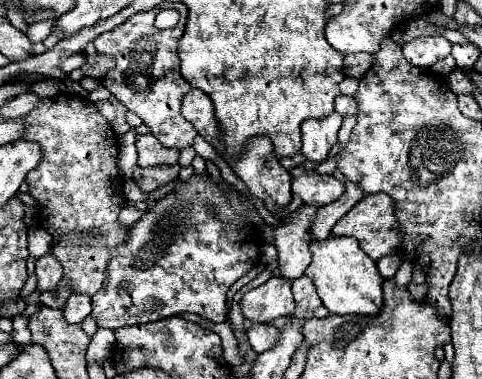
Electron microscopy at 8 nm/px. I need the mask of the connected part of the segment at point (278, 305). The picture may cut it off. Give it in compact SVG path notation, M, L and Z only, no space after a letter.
M270 277L264 285L244 293L240 309L250 323L270 323L278 317L294 315L294 299L290 291L292 281L284 277Z

